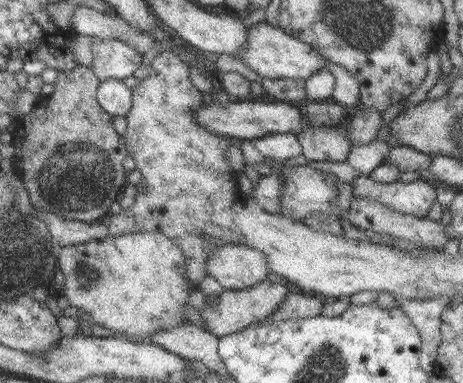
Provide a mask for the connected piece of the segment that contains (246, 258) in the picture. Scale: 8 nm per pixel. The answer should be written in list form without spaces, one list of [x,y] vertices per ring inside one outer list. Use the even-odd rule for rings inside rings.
[[[222,244],[204,260],[205,273],[229,290],[251,288],[267,279],[267,263],[262,252],[243,244]]]

